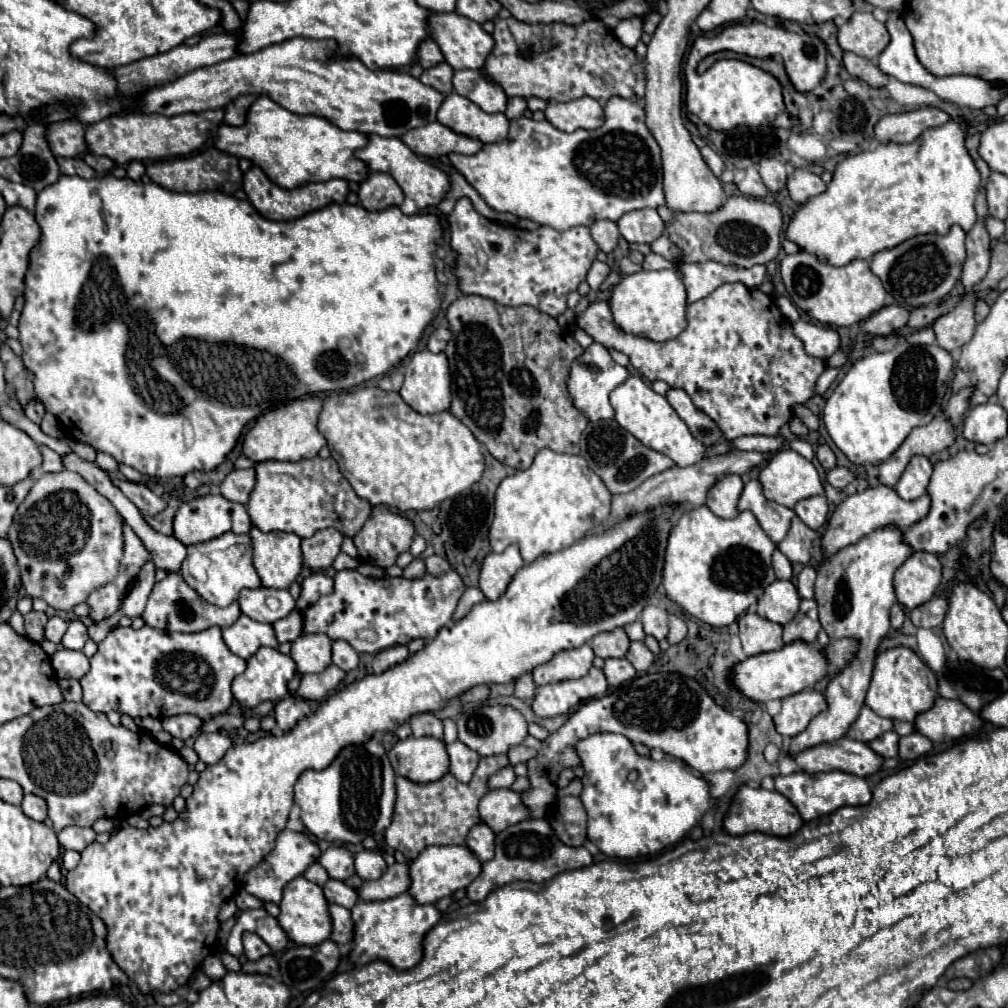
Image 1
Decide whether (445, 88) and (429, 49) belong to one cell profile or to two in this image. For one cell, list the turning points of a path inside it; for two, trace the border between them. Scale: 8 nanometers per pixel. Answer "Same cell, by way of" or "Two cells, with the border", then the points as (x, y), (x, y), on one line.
Two cells, with the border (421, 70), (431, 68), (432, 66), (437, 66), (439, 63), (445, 61)

